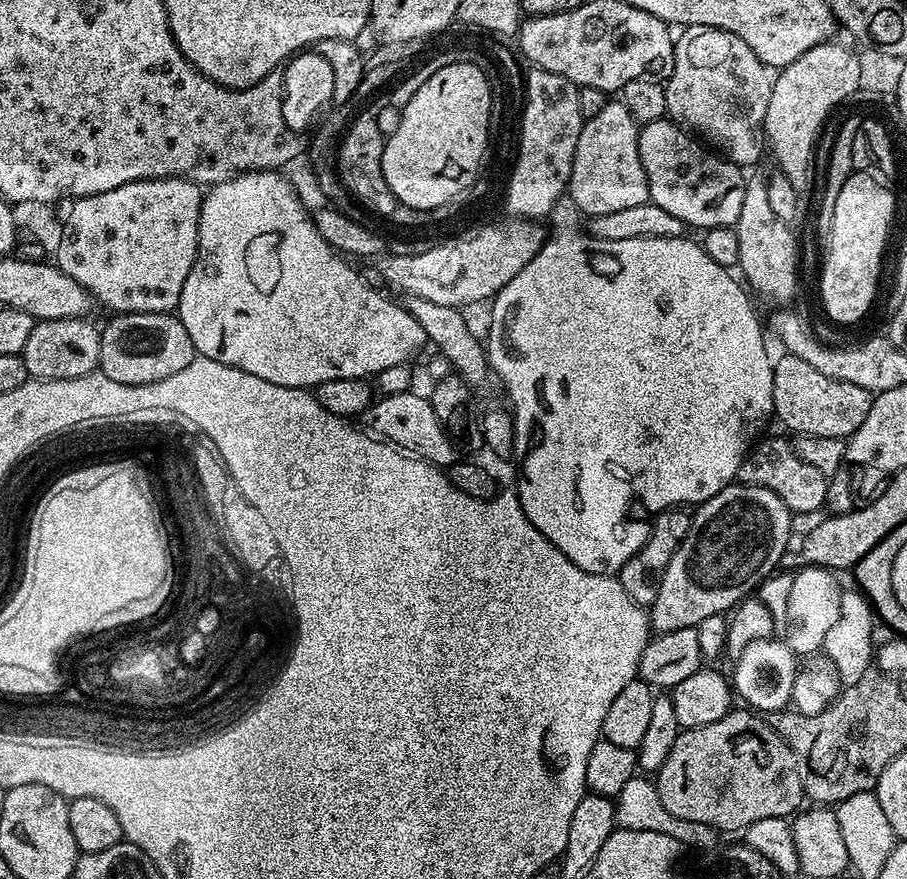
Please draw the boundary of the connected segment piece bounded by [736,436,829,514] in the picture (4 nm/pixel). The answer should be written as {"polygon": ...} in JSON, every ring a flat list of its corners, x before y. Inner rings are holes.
{"polygon":[[772,436,769,440,763,440,761,439,744,457,742,466,738,466,736,480,746,486,762,486,762,490,770,490,774,494,778,494,778,498,782,498,782,502,786,502,786,506,793,514,816,512,819,508,823,509,828,503,829,477,824,476,822,470,810,466,810,462,802,462,802,458,798,458,798,454,792,448,791,439,783,440,780,436]]}

